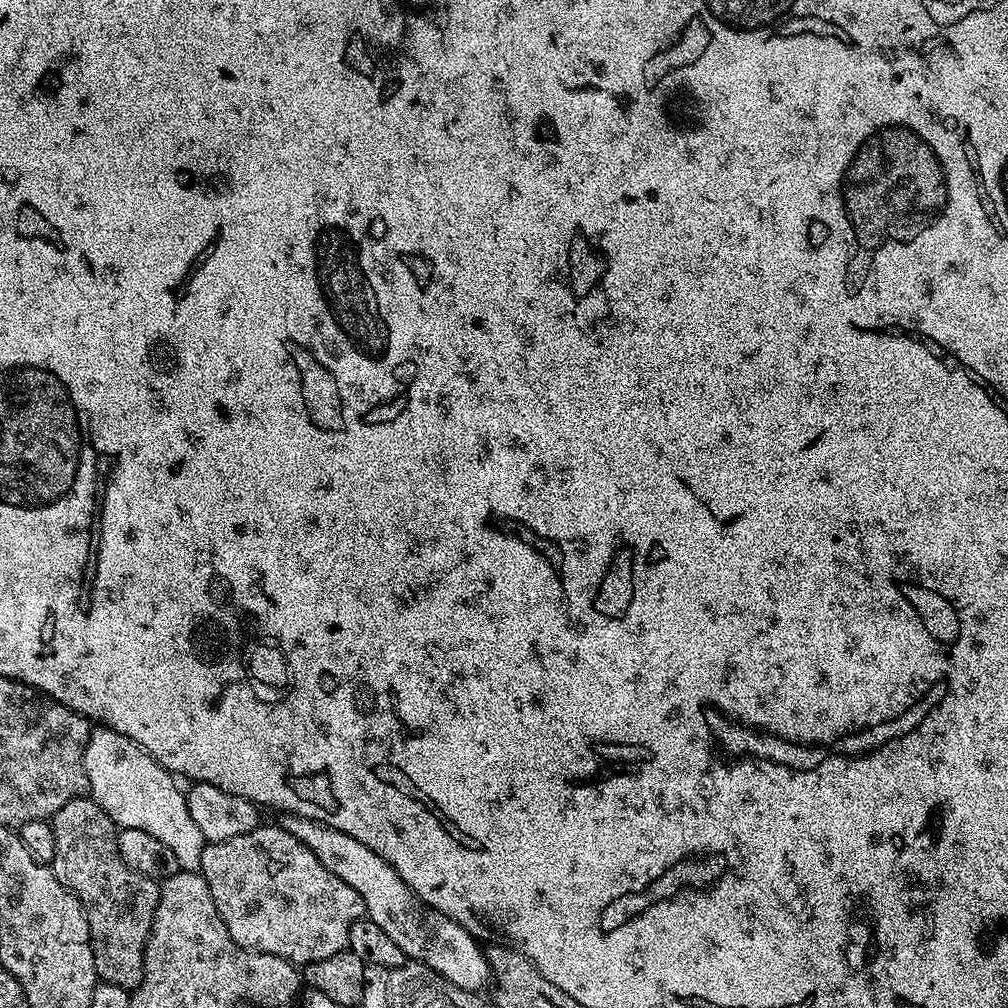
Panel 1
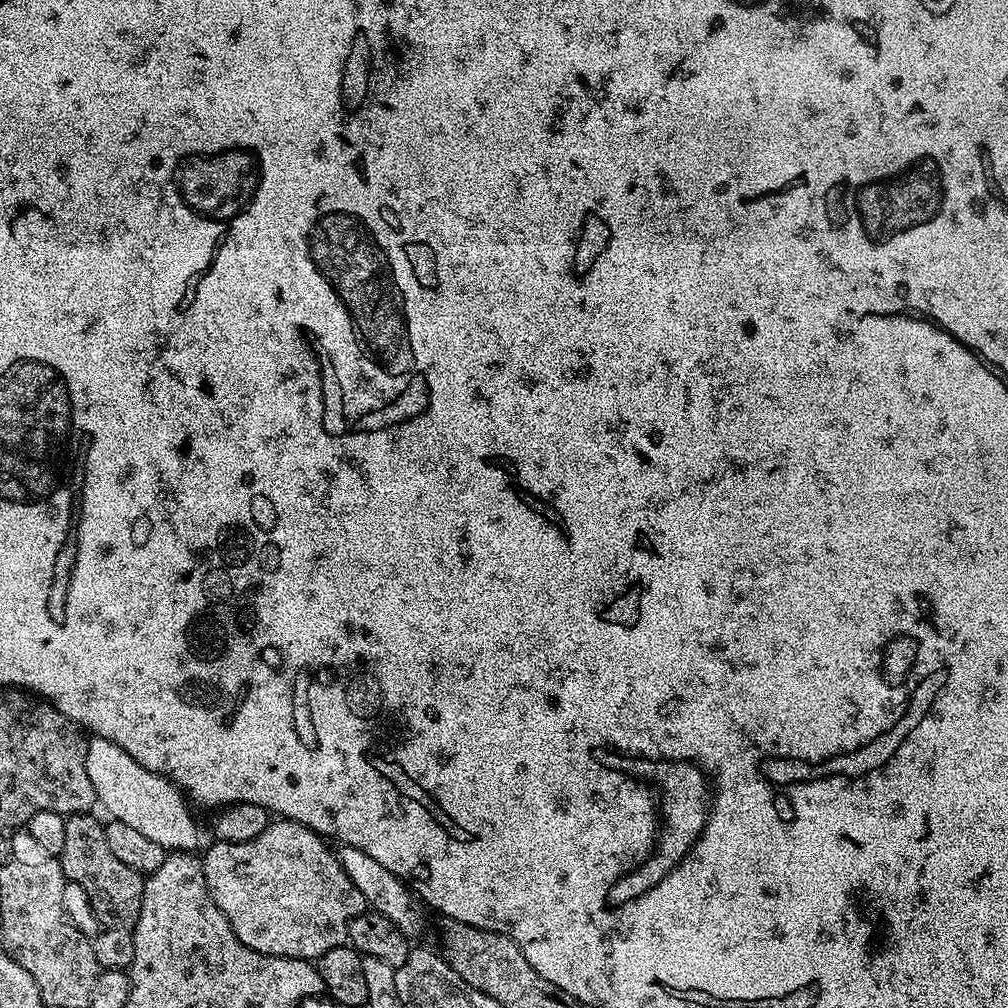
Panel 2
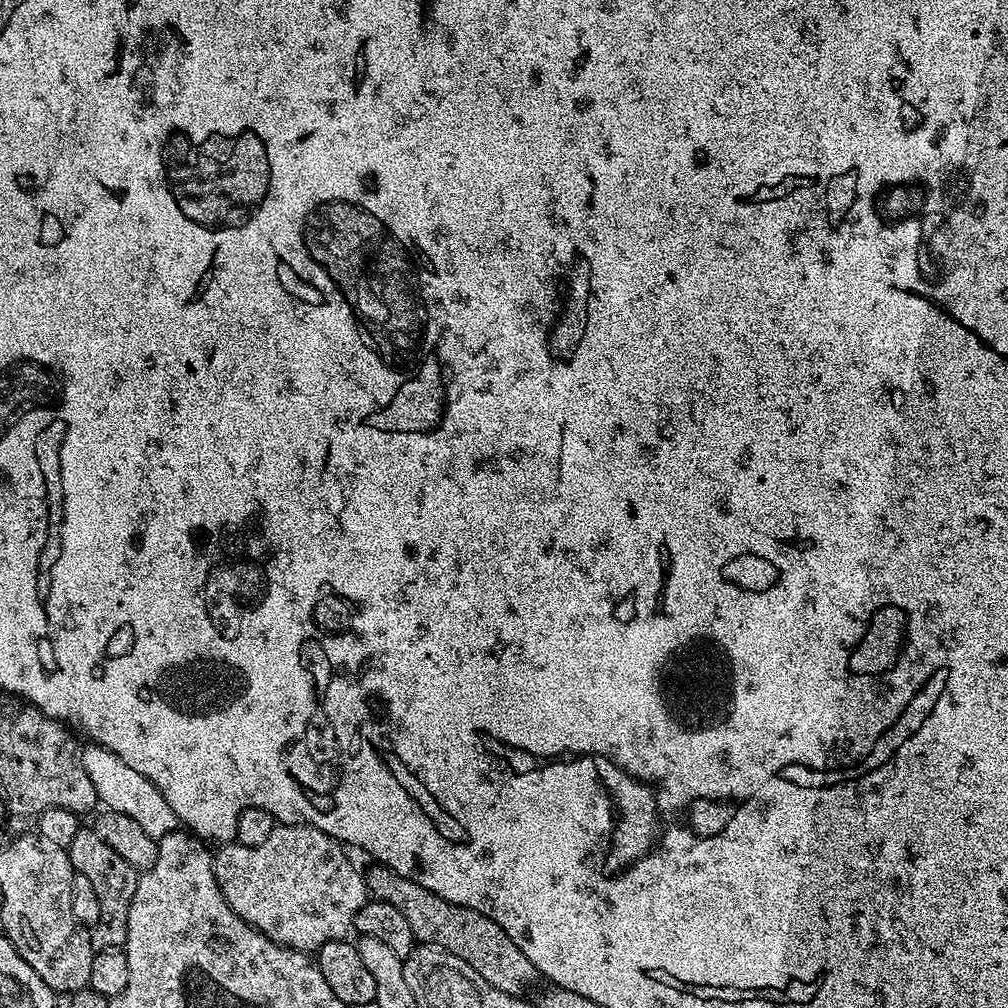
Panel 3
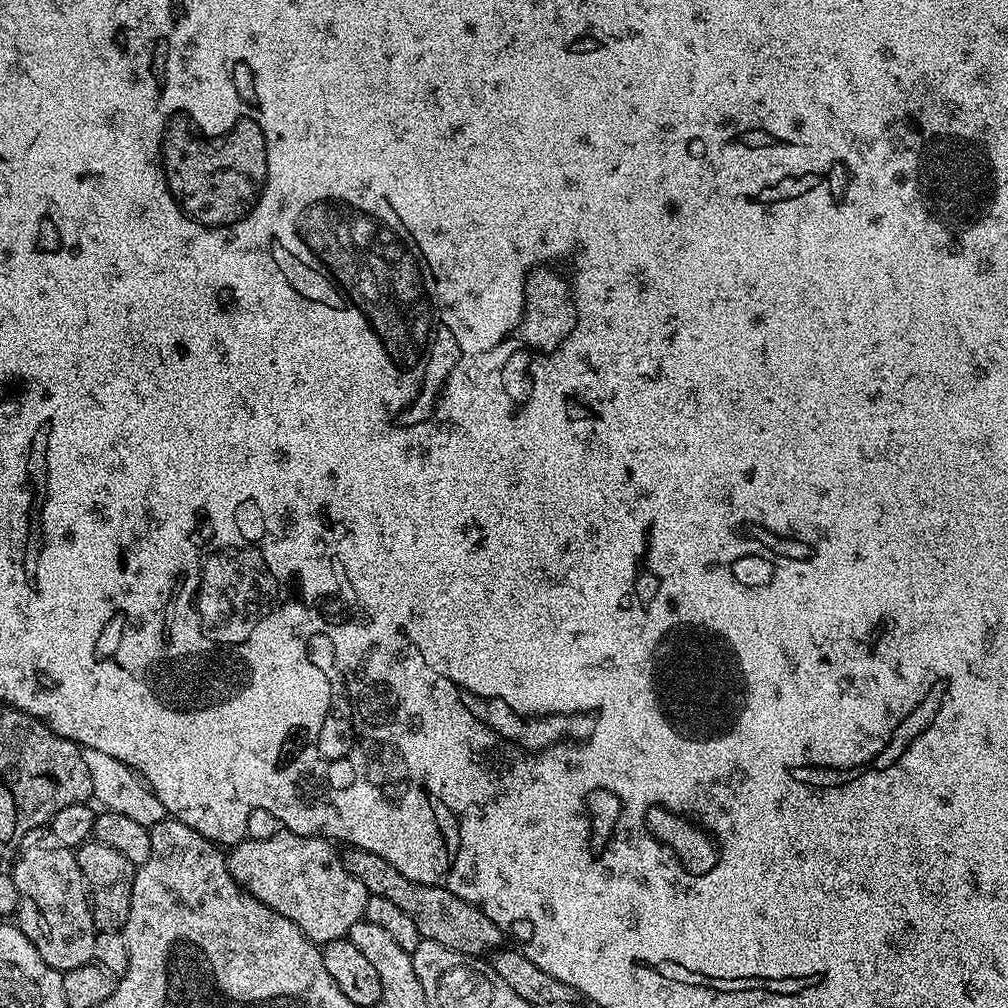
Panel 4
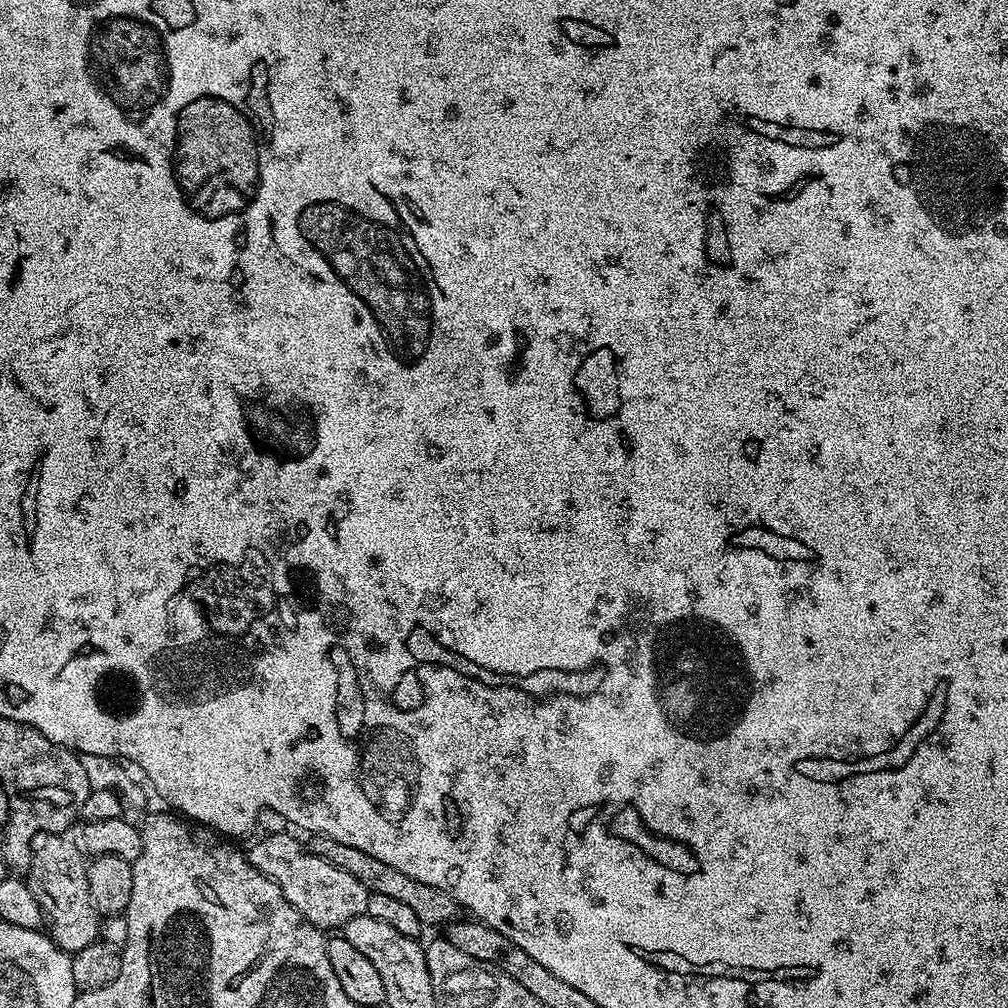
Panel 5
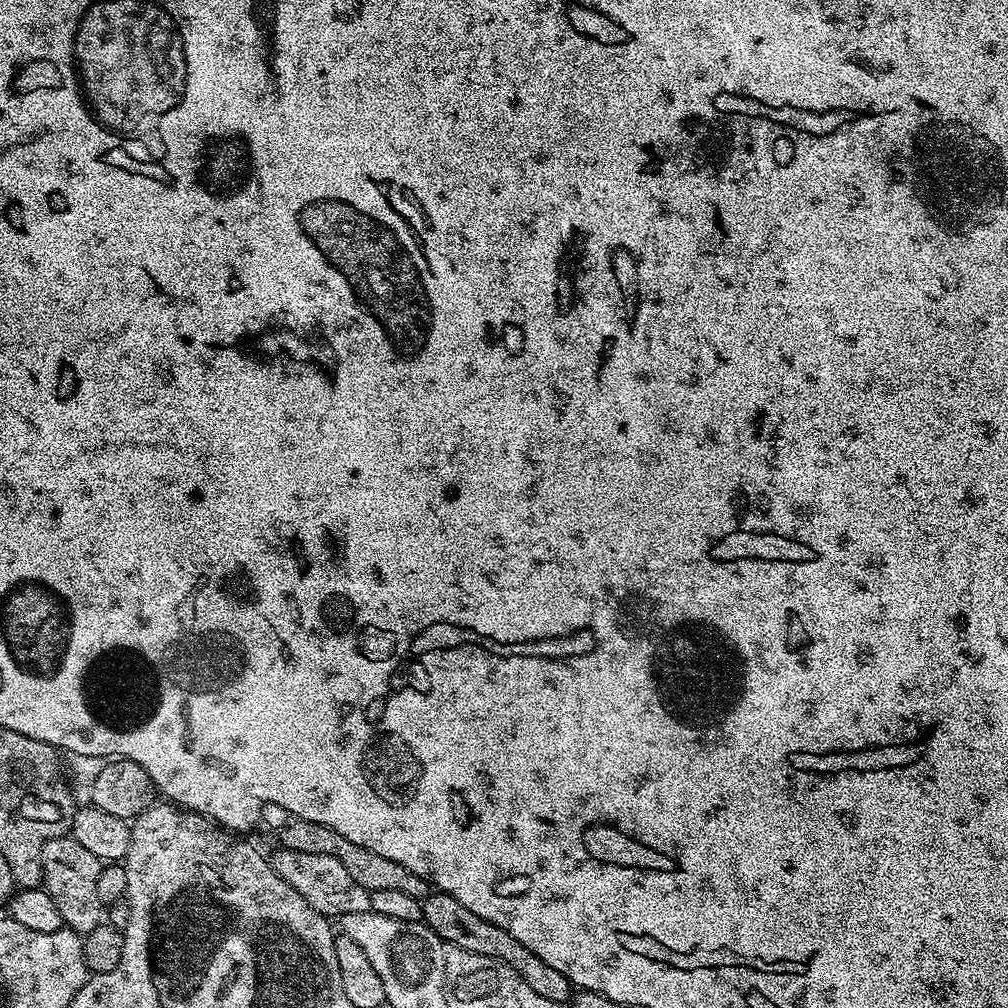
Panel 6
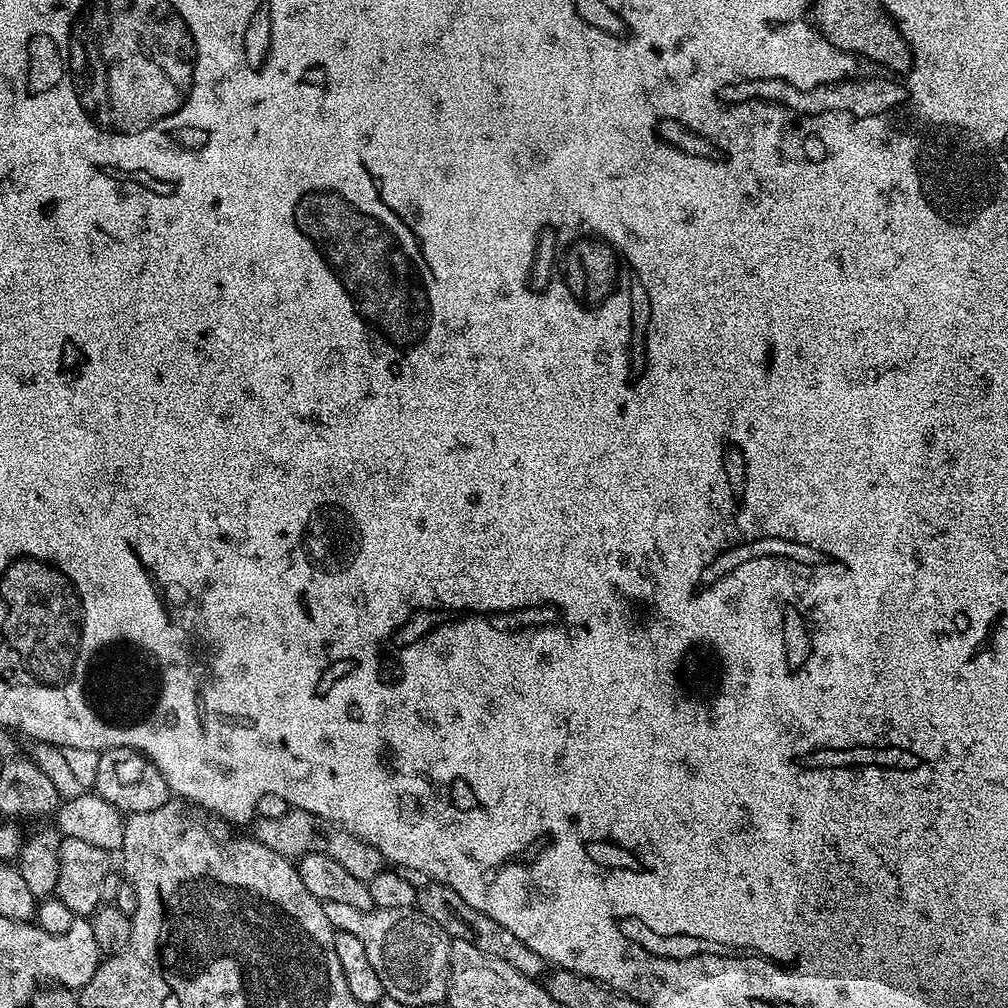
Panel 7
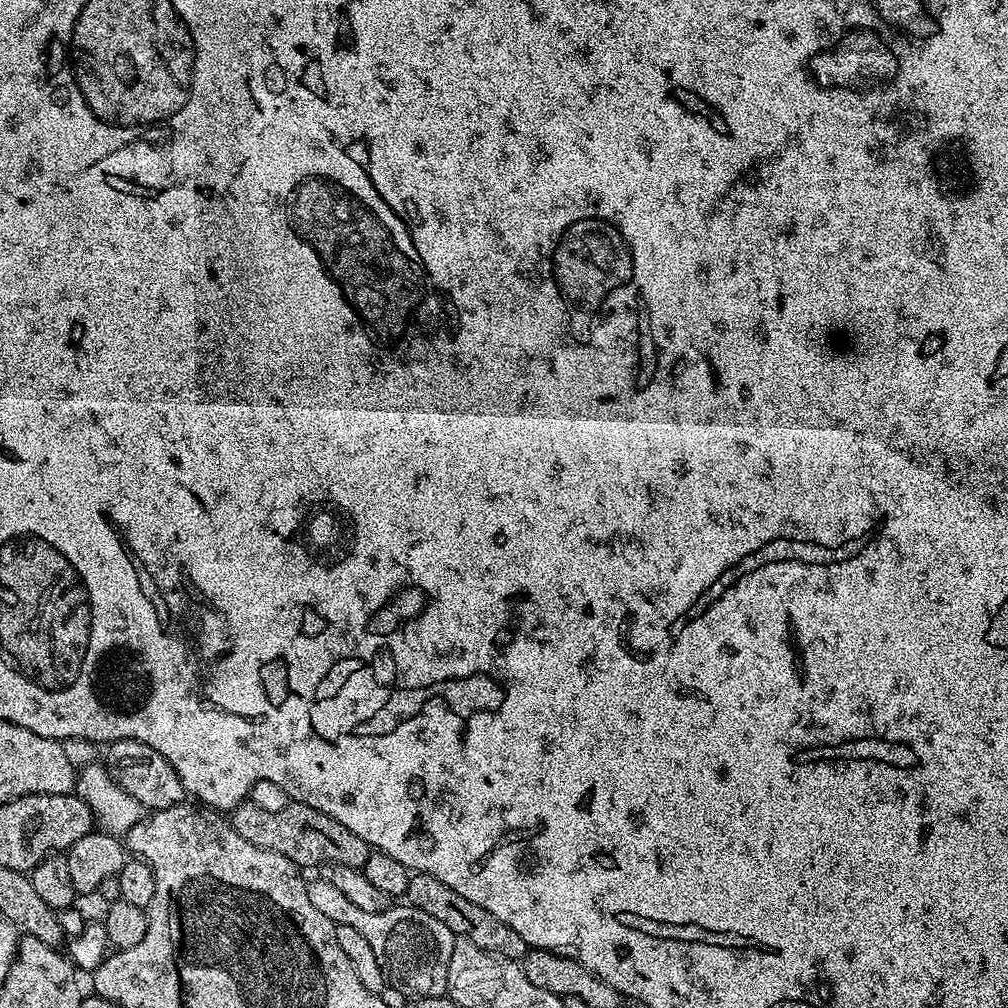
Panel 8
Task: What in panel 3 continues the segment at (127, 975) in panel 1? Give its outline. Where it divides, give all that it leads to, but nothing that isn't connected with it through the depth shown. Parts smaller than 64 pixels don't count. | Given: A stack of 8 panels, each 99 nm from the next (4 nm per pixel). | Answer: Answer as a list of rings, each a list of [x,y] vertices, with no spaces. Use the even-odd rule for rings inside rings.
[[[88,826],[81,827],[80,832],[74,834],[74,842],[70,842],[66,851],[75,875],[84,876],[85,882],[96,895],[96,929],[93,927],[90,932],[93,941],[101,949],[123,949],[130,922],[130,902],[134,902],[138,879],[136,869],[119,854],[114,854],[114,850],[110,850],[110,846],[106,846],[106,842],[102,842],[102,838],[98,838],[98,834]]]

